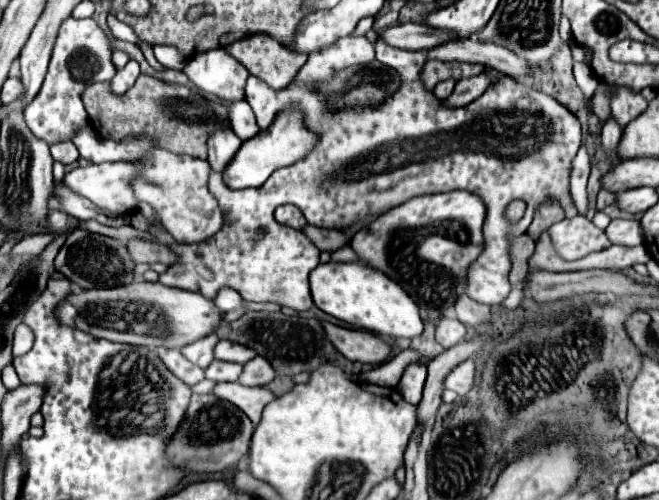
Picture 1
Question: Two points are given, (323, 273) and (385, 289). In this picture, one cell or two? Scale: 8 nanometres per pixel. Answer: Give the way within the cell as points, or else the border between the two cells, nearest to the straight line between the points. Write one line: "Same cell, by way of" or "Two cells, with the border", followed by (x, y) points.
Same cell, by way of (348, 287), (376, 286)

